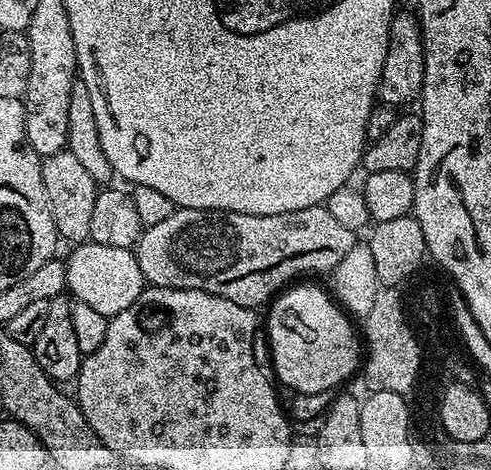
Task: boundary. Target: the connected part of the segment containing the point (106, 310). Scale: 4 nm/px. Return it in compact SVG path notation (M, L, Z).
M89 240L73 245L71 250L72 255L66 258L67 293L75 301L90 304L90 308L102 312L102 316L110 319L118 312L126 312L146 289L142 268L138 268L138 260L131 249L107 247Z

